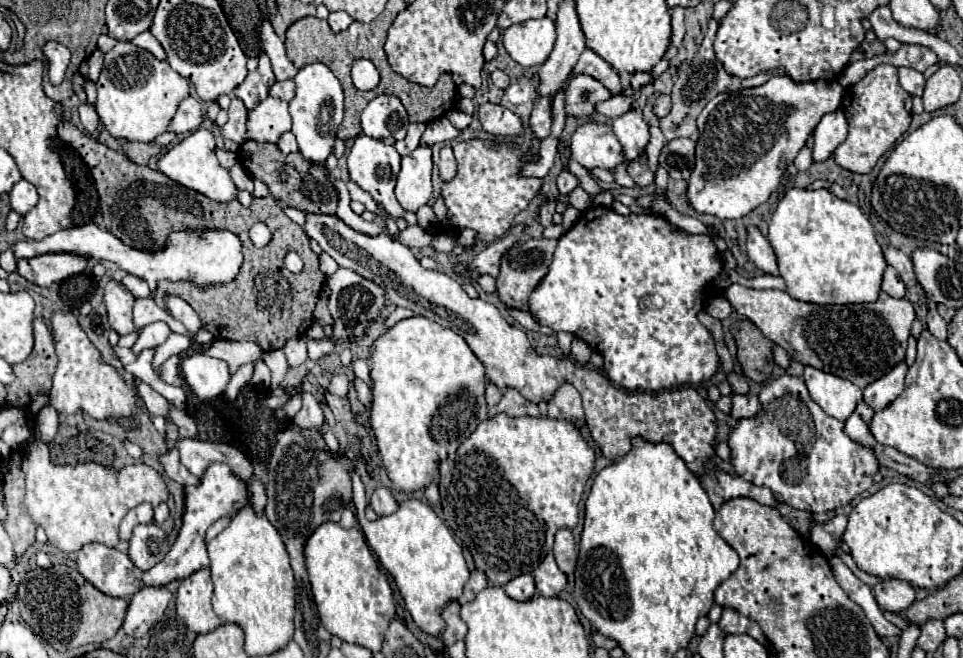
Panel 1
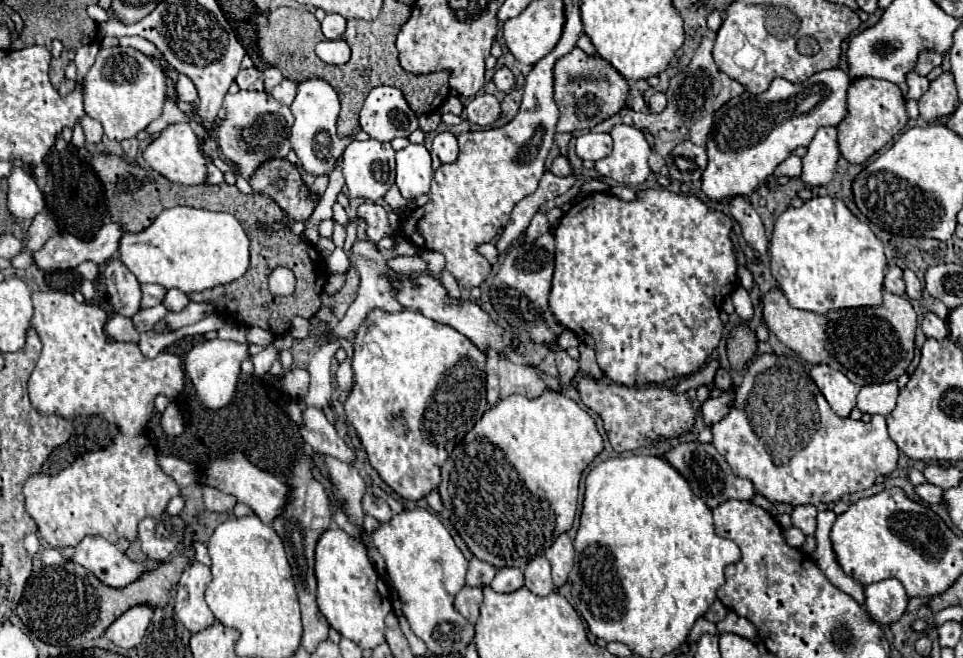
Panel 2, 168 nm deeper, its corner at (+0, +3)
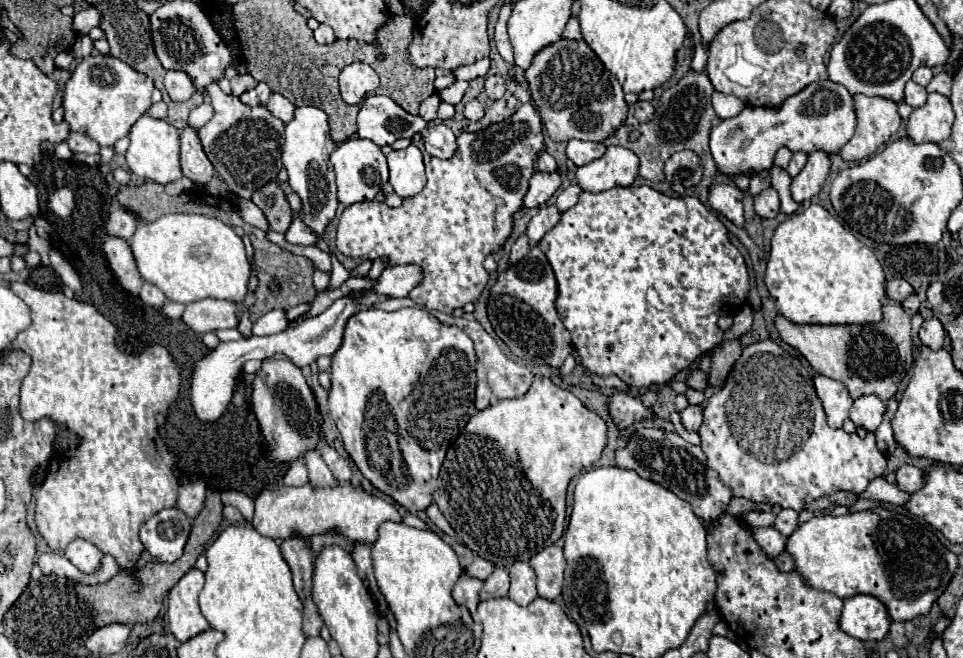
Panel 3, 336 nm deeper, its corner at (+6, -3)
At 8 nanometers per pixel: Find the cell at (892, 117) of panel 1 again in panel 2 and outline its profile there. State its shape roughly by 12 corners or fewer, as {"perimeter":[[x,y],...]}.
{"perimeter":[[854,79],[838,149],[862,165],[906,127],[898,85]]}

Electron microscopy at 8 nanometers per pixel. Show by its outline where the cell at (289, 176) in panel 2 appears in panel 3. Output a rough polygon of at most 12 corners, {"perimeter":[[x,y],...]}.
{"perimeter":[[268,183],[252,201],[272,231],[286,233],[294,211],[278,183]]}

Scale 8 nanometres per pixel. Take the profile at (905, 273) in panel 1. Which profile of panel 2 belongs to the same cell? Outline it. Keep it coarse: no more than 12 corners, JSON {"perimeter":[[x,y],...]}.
{"perimeter":[[904,269],[906,295],[912,299],[920,299],[922,283],[916,273]]}

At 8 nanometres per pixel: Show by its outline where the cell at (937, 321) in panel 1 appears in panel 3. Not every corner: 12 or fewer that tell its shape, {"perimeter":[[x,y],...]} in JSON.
{"perimeter":[[936,317],[920,327],[920,341],[932,351],[942,349],[946,331]]}

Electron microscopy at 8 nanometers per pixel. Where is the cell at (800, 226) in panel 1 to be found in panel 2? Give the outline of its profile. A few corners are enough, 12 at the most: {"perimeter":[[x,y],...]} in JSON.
{"perimeter":[[828,195],[776,217],[770,267],[796,309],[882,303],[872,229]]}

